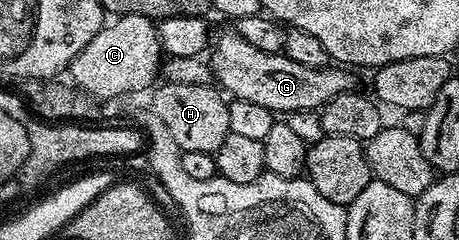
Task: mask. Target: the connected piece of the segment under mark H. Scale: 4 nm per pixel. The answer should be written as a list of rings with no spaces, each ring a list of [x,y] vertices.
[[[163,82],[151,94],[151,104],[155,107],[152,108],[153,114],[157,118],[161,118],[161,122],[165,122],[165,126],[169,129],[169,134],[173,134],[173,142],[177,142],[180,152],[201,150],[214,154],[221,146],[221,142],[225,142],[225,138],[231,133],[228,101],[218,87],[211,84],[185,86],[184,84]]]

